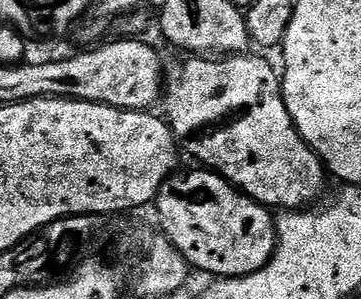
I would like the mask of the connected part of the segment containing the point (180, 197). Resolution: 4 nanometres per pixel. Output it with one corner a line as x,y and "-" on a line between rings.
195,168
188,174
176,172
165,180
159,189
157,207
159,206
159,222
162,233
171,241
173,248
185,256
196,271
204,270
207,274
215,274
219,278
244,278
247,274
256,274
267,266
267,261
275,251
275,218
268,207
260,206
242,190
236,190
227,179
214,170

